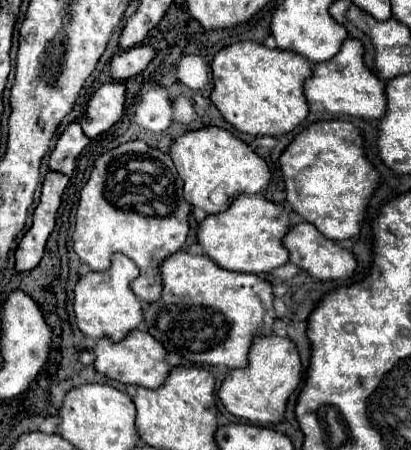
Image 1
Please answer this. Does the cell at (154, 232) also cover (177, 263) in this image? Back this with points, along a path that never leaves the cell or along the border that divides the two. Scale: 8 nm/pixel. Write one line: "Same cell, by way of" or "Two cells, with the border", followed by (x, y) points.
Two cells, with the border (144, 304), (158, 301), (161, 298), (162, 281), (159, 275), (159, 267), (163, 259), (168, 259), (172, 254), (185, 248)

